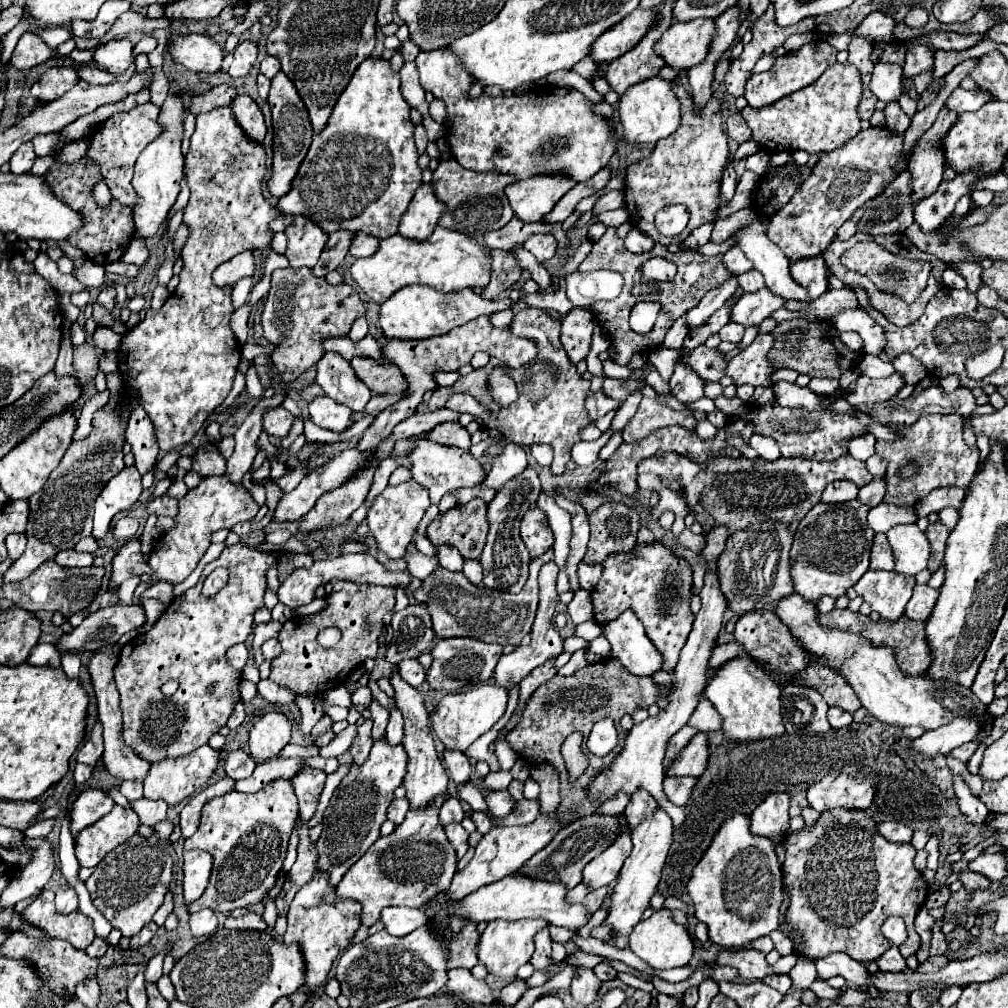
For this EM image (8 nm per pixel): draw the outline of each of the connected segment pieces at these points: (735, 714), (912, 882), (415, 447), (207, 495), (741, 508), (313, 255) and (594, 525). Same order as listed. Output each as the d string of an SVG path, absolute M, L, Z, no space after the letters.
M741 653L739 657L727 661L705 689L705 697L715 705L717 713L723 719L721 729L725 737L731 737L731 741L739 741L739 743L761 741L785 733L785 725L779 709L779 695L781 695L781 687L761 669L757 669L755 661L747 653Z
M833 809L821 813L813 829L805 827L787 837L783 875L791 893L791 905L781 931L787 935L799 929L805 939L801 953L811 959L843 951L859 963L869 963L891 947L881 935L881 923L891 915L899 915L905 919L909 933L907 941L899 945L899 953L903 957L917 953L921 939L915 933L913 919L925 903L927 883L913 867L915 853L913 845L883 839L875 829L875 821L861 811Z
M403 439L403 441L397 441L395 443L395 449L391 451L391 459L397 459L397 457L405 457L411 461L411 475L413 479L427 487L429 489L429 495L431 495L431 507L427 509L423 521L419 523L417 532L419 535L425 535L429 523L433 521L435 515L439 515L439 499L449 493L451 489L457 489L457 487L471 487L471 485L477 485L483 481L485 477L485 471L483 467L471 457L471 453L467 451L461 451L461 449L455 449L455 447L447 447L447 445L439 445L439 443L433 443L429 439Z
M215 475L203 477L201 483L195 489L189 489L187 495L179 501L179 513L173 517L175 527L155 541L149 557L149 567L155 573L151 575L149 583L139 583L139 587L135 589L135 597L141 597L145 589L157 585L159 581L167 581L171 585L185 581L191 575L191 571L197 567L203 553L207 551L211 543L209 537L213 531L229 529L241 521L251 521L257 515L257 511L259 505L243 487L233 485L225 477L215 477Z
M671 453L667 457L653 455L643 459L637 471L657 473L663 487L679 483L681 493L687 499L687 507L695 513L695 521L701 523L703 531L709 533L715 527L725 527L729 535L763 521L783 521L785 525L801 521L807 511L819 503L825 485L831 481L847 479L863 487L873 479L865 463L853 459L849 453L835 461L813 461L805 457L779 457L775 461L767 461L763 457L747 459L715 455L707 463L695 463L689 457Z
M295 215L295 221L285 229L287 251L291 267L313 267L327 243L327 233L303 215Z
M607 503L589 515L591 539L585 563L603 563L611 553L627 553L637 543L641 529L639 513L625 503Z

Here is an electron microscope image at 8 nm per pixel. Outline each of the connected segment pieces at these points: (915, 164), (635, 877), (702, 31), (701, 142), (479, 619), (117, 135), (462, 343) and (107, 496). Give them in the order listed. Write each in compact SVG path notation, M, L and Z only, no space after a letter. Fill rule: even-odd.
M917 145L909 157L909 171L913 175L913 199L921 201L925 197L929 197L941 183L943 179L943 171L947 165L943 165L943 153L939 153L939 145Z
M657 809L657 813L653 817L647 817L637 829L631 831L633 851L627 857L627 861L617 877L617 885L613 887L613 891L609 895L607 917L603 921L603 925L611 925L611 929L615 929L615 941L605 941L605 943L619 947L619 949L629 947L629 935L631 935L633 927L641 921L643 911L649 907L649 901L661 879L661 869L665 865L665 859L667 859L667 853L671 847L671 837L673 837L673 823L663 809Z
M715 21L673 23L657 41L655 51L675 69L691 69L707 57L711 37L715 37Z
M675 83L675 93L679 97L681 103L681 127L667 139L657 141L655 149L651 151L651 155L647 159L635 161L627 167L627 187L625 187L625 207L629 211L629 221L633 223L633 227L641 229L643 233L647 233L653 241L659 241L663 245L671 245L677 241L683 241L695 227L713 221L715 213L719 209L719 181L721 181L721 171L723 167L729 163L729 145L727 145L727 135L723 131L723 119L721 119L721 103L717 97L713 97L707 107L701 113L693 113L693 99L687 91L677 89ZM667 205L685 205L689 209L689 223L685 227L683 233L679 233L679 237L665 237L657 231L655 227L655 213Z
M553 547L543 555L531 561L529 567L529 579L521 593L505 593L497 589L487 589L485 585L477 587L461 571L449 571L441 565L435 567L435 577L429 577L427 581L421 581L419 589L413 591L413 599L417 603L423 603L427 611L431 613L433 631L439 639L451 639L451 637L471 637L481 639L487 643L499 643L499 645L521 645L521 639L531 631L535 611L537 611L537 575L539 567L553 559Z
M153 103L137 105L131 111L115 113L113 117L109 117L107 121L97 125L95 133L101 133L101 137L91 137L91 145L85 153L87 161L95 161L99 165L101 177L107 181L113 199L117 199L119 203L123 203L127 207L135 205L135 189L131 185L135 161L137 161L139 153L145 149L145 145L151 143L161 133L161 129L157 125L157 115L159 115L159 107Z
M477 317L475 321L459 325L459 327L451 329L445 335L429 337L429 339L423 339L423 341L387 341L385 339L383 355L385 355L387 361L391 361L393 365L399 365L399 369L403 369L403 375L407 377L409 387L405 391L405 397L401 397L395 405L383 409L375 417L375 421L367 427L365 435L357 441L355 449L359 449L361 453L371 455L393 433L393 427L397 423L401 423L403 419L407 419L407 417L411 417L415 413L415 407L421 403L421 397L427 391L433 391L437 387L435 373L457 371L461 365L467 365L477 351L485 351L487 355L497 357L501 361L501 365L505 365L507 369L519 369L521 365L525 365L525 363L529 363L531 359L537 357L537 345L531 339L515 337L507 329L493 327L489 317Z
M125 467L119 475L115 475L99 493L95 501L95 527L93 537L101 539L105 537L109 523L115 513L129 509L133 503L137 503L141 495L141 473L137 467Z

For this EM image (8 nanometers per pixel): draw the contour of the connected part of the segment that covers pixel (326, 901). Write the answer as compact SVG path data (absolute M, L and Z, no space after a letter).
M315 873L313 879L299 889L295 895L289 913L287 913L287 931L283 935L283 943L299 943L301 955L305 961L305 983L303 987L309 989L309 999L315 995L315 991L325 983L329 969L333 967L333 961L349 947L353 933L359 927L359 913L361 905L351 899L337 899L335 887L329 885L327 873Z

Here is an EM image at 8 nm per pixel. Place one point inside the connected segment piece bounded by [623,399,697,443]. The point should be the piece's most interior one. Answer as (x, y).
(651, 415)

